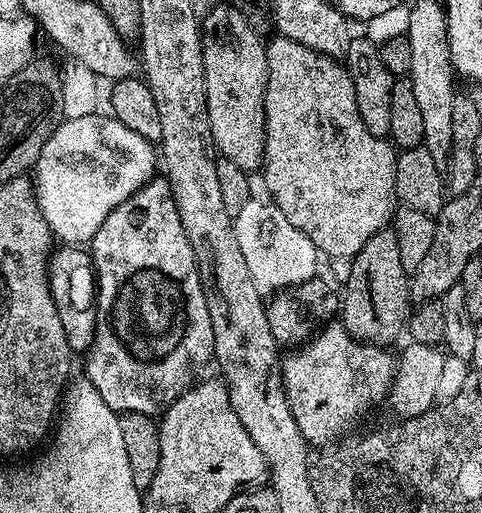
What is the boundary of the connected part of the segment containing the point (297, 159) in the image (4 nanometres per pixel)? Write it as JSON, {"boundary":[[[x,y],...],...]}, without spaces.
{"boundary":[[[276,36],[276,39],[266,46],[266,68],[268,69],[268,79],[266,80],[266,92],[264,93],[264,164],[262,175],[264,174],[264,186],[268,189],[267,197],[270,201],[282,208],[286,220],[298,228],[298,232],[306,232],[310,240],[315,244],[317,251],[321,255],[329,254],[332,258],[345,258],[351,260],[374,236],[374,232],[385,229],[391,223],[393,213],[398,205],[396,189],[394,188],[394,172],[396,171],[396,155],[393,143],[388,138],[374,136],[362,124],[362,116],[358,116],[358,104],[354,96],[354,84],[348,75],[347,65],[341,64],[337,59],[328,58],[322,52],[314,52],[314,48],[306,48],[294,40],[283,36]]]}

